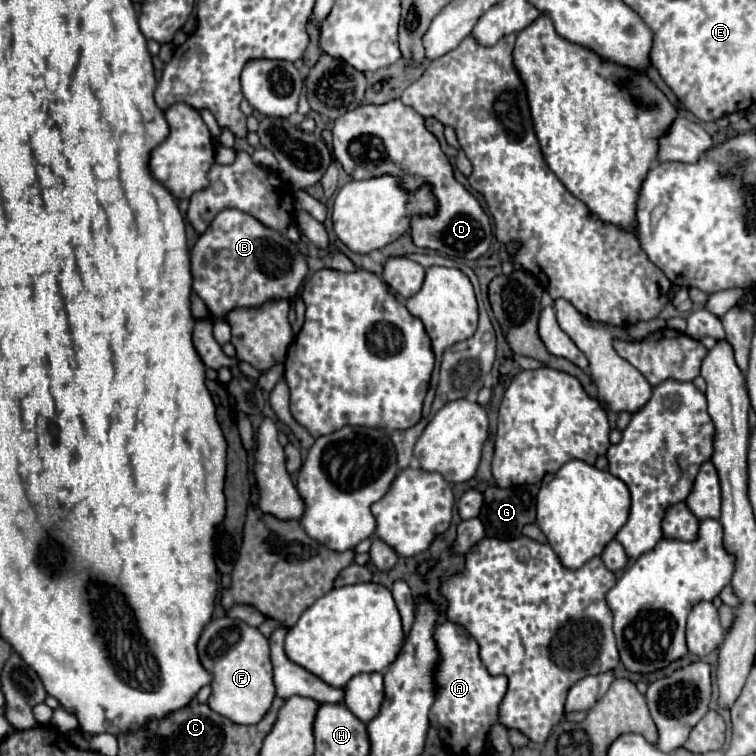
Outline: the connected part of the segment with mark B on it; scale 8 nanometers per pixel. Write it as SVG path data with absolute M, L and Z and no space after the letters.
M223 210L209 224L207 232L199 236L191 254L191 274L193 274L193 292L207 304L213 316L213 336L219 344L225 344L231 340L231 328L225 322L225 314L235 306L261 306L271 298L293 300L297 288L301 286L307 274L307 262L305 256L299 252L297 244L293 244L285 234L279 234L263 226L259 220L241 210Z

